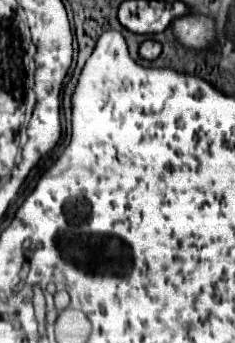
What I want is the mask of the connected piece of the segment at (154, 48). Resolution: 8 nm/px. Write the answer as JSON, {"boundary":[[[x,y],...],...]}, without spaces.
{"boundary":[[[146,39],[146,41],[140,45],[140,57],[142,57],[142,59],[148,59],[148,61],[156,59],[156,57],[160,55],[160,51],[162,51],[162,45],[160,45],[158,41],[154,41],[154,39]]]}

